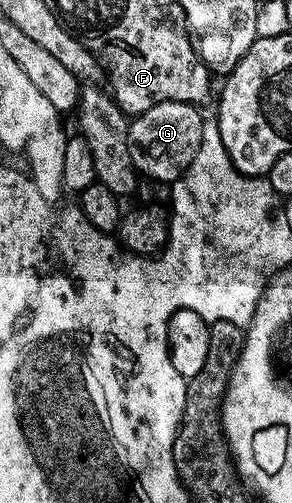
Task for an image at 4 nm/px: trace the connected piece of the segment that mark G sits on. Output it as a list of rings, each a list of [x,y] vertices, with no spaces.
[[[166,101],[151,107],[144,114],[133,116],[128,126],[128,142],[130,159],[137,174],[156,181],[179,181],[200,150],[205,118],[200,117],[199,112],[201,110],[197,106],[186,102]]]

